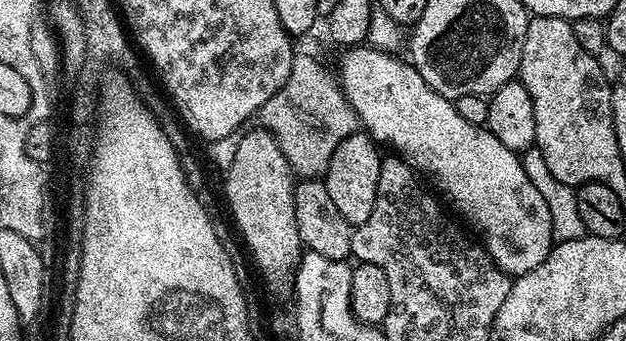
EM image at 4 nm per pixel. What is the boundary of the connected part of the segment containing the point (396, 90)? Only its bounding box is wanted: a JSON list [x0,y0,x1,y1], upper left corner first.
[337,46,553,278]

